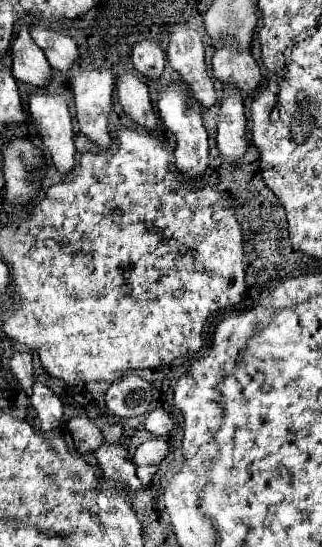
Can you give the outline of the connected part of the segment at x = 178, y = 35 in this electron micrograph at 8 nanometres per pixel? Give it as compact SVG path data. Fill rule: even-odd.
M186 23L172 25L166 55L172 69L192 89L194 99L200 101L204 107L212 105L216 101L216 93L214 93L212 79L206 73L204 43L198 31L194 31Z

